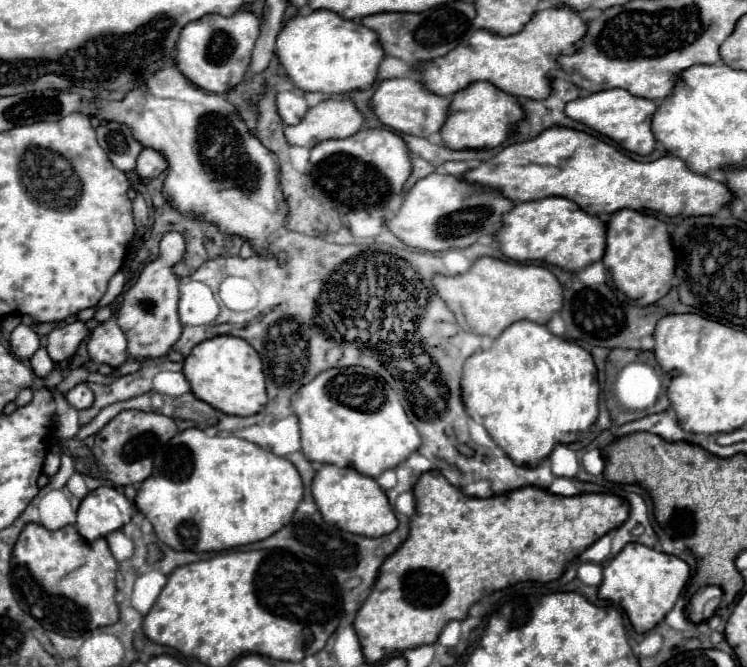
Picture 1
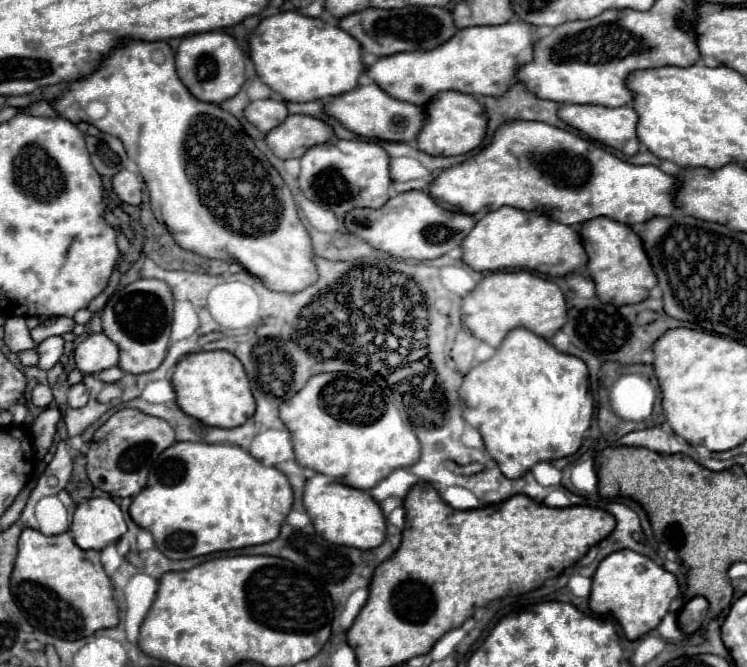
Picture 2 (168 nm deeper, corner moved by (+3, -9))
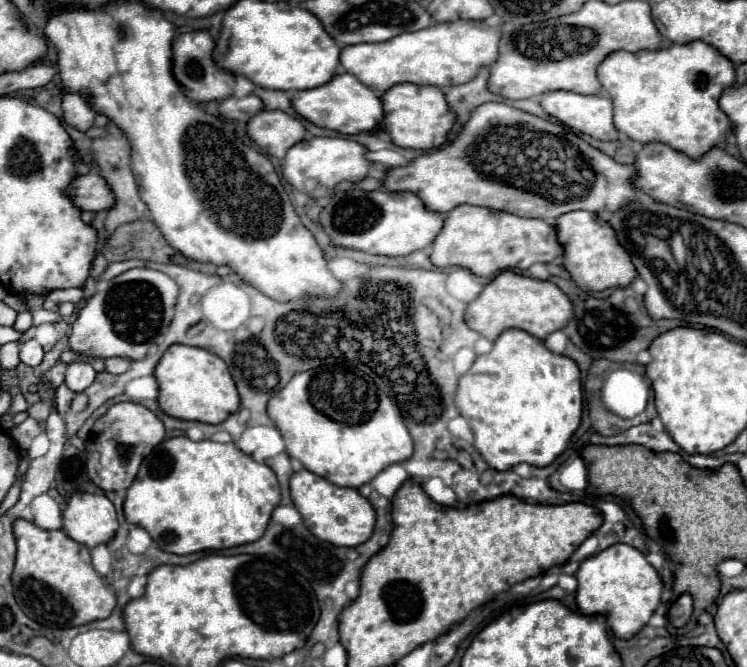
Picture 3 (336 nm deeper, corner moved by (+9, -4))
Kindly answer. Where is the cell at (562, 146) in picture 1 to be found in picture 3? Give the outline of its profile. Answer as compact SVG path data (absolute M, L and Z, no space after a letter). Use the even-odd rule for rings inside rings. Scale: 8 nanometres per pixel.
M499 101L483 103L465 123L463 131L449 145L425 153L411 161L407 167L397 167L387 171L385 189L387 191L411 191L429 205L429 209L439 213L449 213L457 205L481 205L497 211L507 211L519 217L537 217L537 219L557 219L569 211L609 211L615 213L623 205L635 199L637 187L637 169L633 165L621 165L603 151L585 143L579 135L565 131L563 125L551 123L537 115L519 111Z

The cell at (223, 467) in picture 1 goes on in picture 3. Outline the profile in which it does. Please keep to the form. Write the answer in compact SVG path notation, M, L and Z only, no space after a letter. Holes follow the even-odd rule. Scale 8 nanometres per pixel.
M189 437L165 439L145 461L141 463L139 475L127 491L123 509L129 523L141 525L159 549L187 555L195 551L209 549L229 549L235 545L251 543L263 537L273 509L281 501L279 481L271 467L253 461L249 455L241 453L233 443L215 441L191 441Z

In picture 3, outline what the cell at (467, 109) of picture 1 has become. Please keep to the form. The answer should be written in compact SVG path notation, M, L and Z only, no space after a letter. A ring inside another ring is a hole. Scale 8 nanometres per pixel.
M395 85L393 89L383 93L383 107L385 107L385 119L381 123L381 129L391 135L391 141L405 149L437 149L449 141L453 123L457 119L451 105L445 101L445 95L439 87L433 85Z

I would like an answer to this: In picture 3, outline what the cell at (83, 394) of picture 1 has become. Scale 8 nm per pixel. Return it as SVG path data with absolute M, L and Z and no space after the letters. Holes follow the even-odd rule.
M79 361L79 363L71 363L67 367L67 375L65 375L65 385L71 389L71 391L85 391L93 381L95 381L95 369L85 363L85 361Z

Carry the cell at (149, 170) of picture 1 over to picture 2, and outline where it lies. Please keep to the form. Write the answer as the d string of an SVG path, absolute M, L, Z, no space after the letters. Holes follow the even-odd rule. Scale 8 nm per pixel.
M121 170L119 174L113 176L111 180L113 192L123 204L141 204L141 190L143 190L143 178L137 172Z

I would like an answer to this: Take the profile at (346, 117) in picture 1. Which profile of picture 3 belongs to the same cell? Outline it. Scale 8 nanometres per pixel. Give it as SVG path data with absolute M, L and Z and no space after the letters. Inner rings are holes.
M267 109L247 123L247 133L267 155L277 159L283 159L283 155L307 135L301 119L291 117L285 111Z

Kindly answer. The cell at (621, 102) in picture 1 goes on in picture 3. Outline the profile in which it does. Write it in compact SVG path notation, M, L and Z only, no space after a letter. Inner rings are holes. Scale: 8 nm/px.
M553 91L541 95L541 107L577 133L585 133L601 141L617 139L617 129L613 125L613 101L609 97Z

